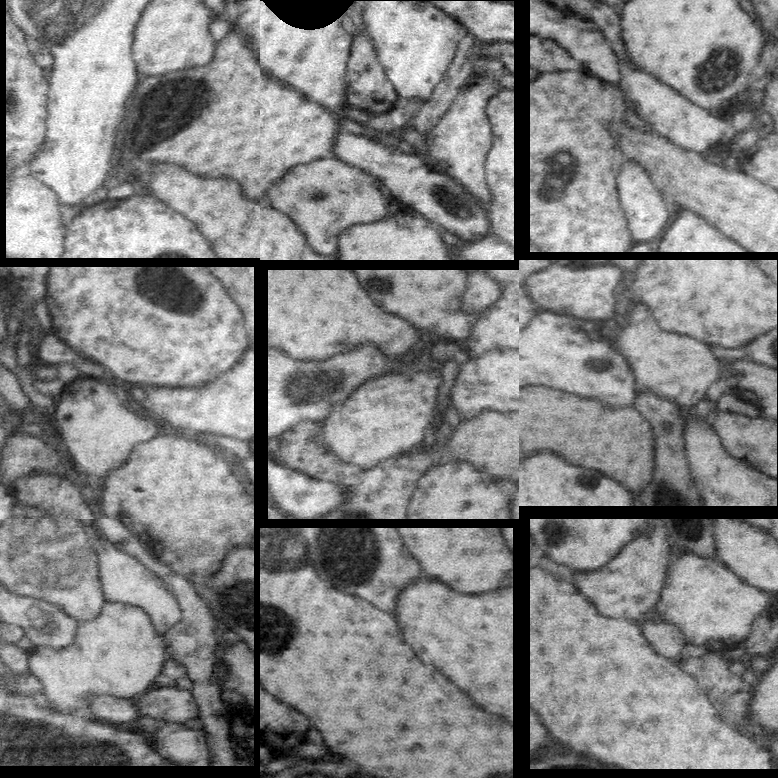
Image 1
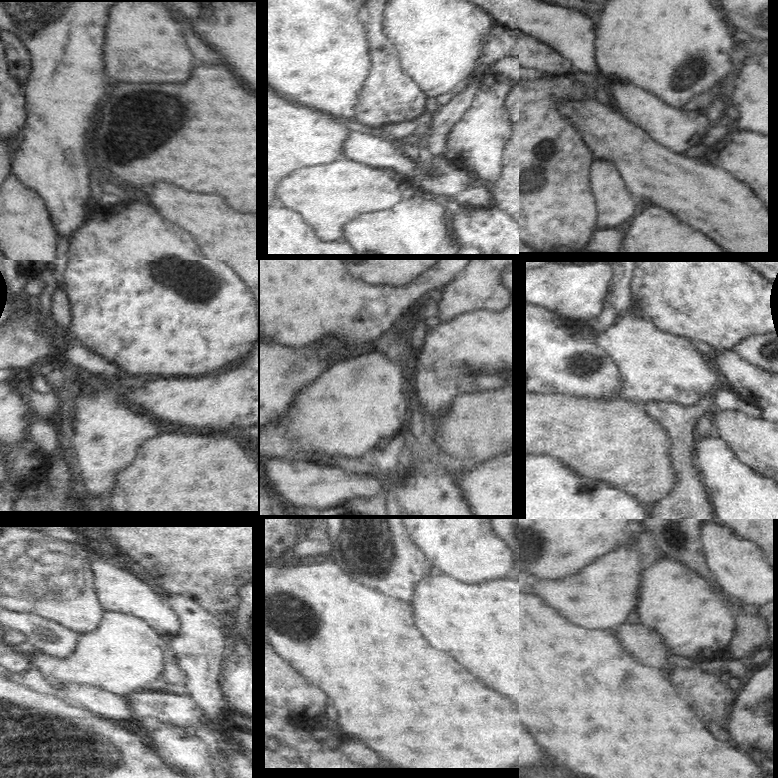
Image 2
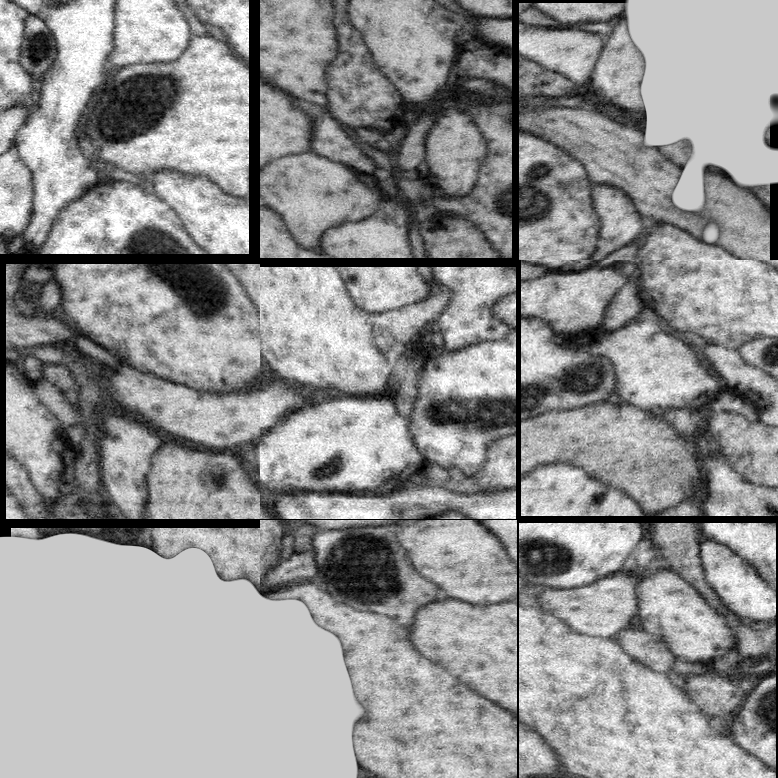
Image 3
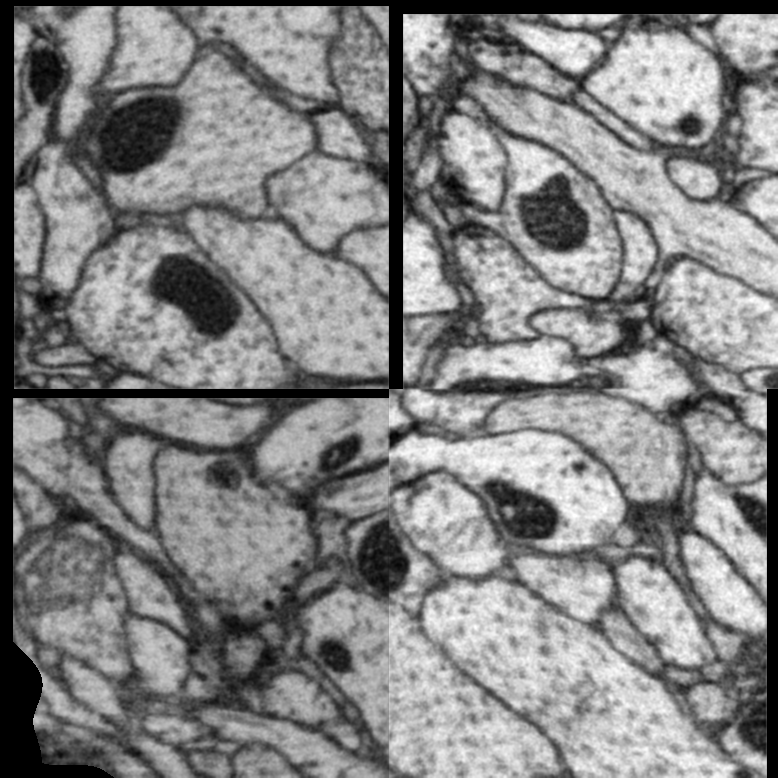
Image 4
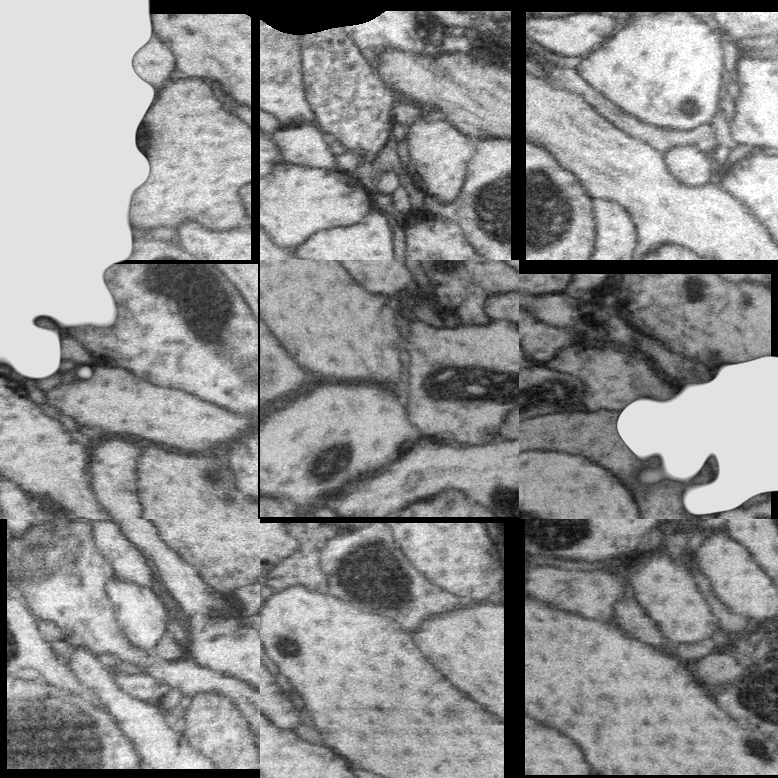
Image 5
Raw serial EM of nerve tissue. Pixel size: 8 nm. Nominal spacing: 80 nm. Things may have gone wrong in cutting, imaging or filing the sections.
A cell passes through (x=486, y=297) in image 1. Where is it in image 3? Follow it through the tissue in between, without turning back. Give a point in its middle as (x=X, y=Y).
(x=308, y=325)

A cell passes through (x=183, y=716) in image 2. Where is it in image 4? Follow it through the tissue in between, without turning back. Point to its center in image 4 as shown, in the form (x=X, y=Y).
(x=172, y=730)

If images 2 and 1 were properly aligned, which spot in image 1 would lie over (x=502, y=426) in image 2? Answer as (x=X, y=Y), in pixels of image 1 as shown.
(x=527, y=421)

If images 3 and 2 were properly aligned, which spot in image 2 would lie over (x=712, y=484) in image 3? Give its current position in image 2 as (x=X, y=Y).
(x=717, y=477)

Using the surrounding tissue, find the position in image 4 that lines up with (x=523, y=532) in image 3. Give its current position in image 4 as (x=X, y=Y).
(x=507, y=486)

